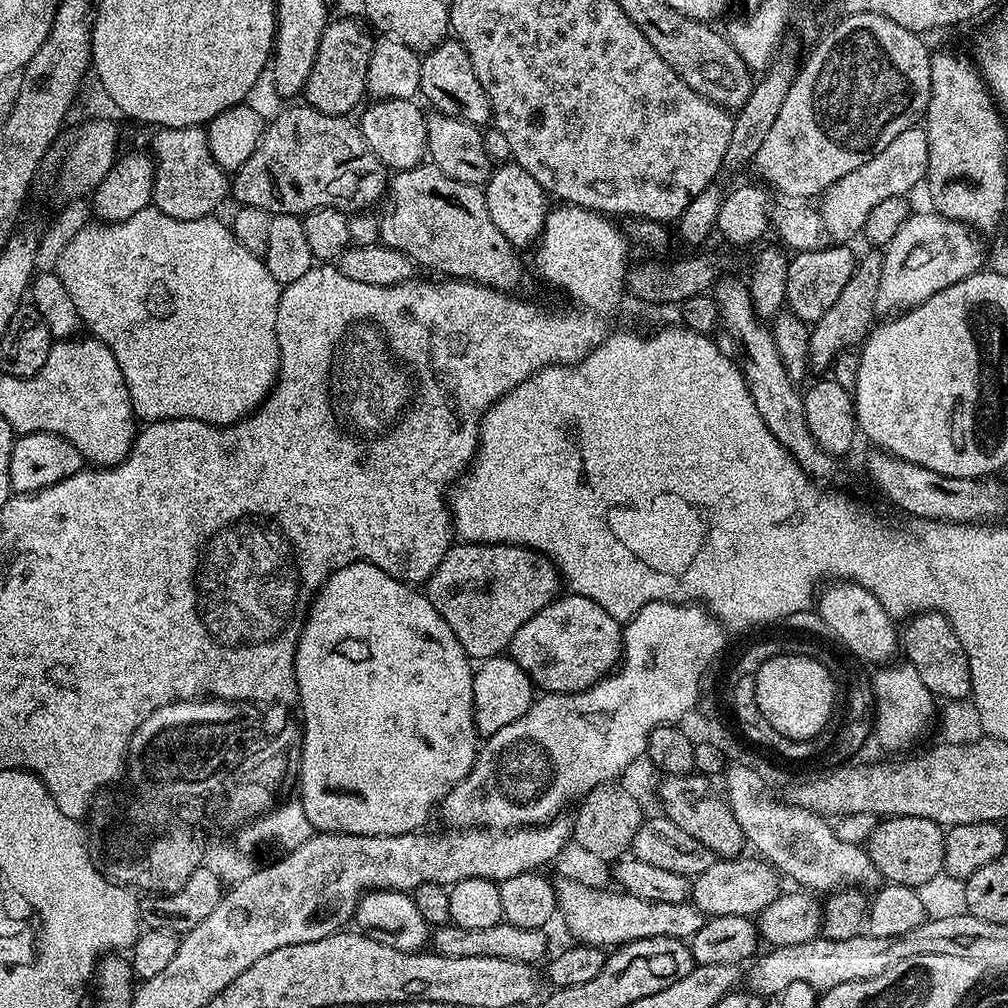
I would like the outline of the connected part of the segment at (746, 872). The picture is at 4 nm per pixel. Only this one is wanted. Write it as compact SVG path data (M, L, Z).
M748 855L713 859L710 870L706 870L692 880L691 903L697 904L705 917L751 916L756 918L762 910L766 910L766 906L770 906L770 902L774 902L776 896L780 895L781 877L776 869L765 859Z

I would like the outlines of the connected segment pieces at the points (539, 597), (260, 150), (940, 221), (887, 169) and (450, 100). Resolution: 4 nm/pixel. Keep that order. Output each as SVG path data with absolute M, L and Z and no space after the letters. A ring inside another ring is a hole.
M453 543L426 581L430 606L446 618L464 653L476 662L501 655L523 624L557 599L559 588L562 581L551 560L517 544Z
M296 102L293 108L284 108L277 114L273 120L267 121L262 138L258 142L258 146L254 150L254 154L250 154L250 158L246 158L246 162L242 162L240 169L235 172L230 180L230 196L236 199L237 205L243 206L249 204L258 210L266 210L272 216L299 216L312 212L315 208L337 208L338 211L351 214L361 210L368 210L373 207L372 203L379 201L385 195L386 189L390 183L389 169L385 168L384 163L371 152L366 146L366 142L362 138L359 127L355 123L351 124L348 116L327 116L318 110L308 107L307 103Z
M935 210L913 211L902 222L898 234L883 245L884 265L882 282L878 286L876 310L880 314L899 314L918 306L938 290L962 282L970 274L981 271L986 264L981 233L964 224L961 220L951 220Z
M913 126L902 130L886 150L874 154L866 166L850 170L838 182L830 185L818 200L818 211L824 223L825 233L833 241L848 242L852 235L863 233L866 214L886 198L908 196L916 183L923 181L928 174L928 135L923 127ZM820 203L820 204L819 204Z
M446 38L434 50L423 53L419 95L424 96L423 103L429 109L455 120L477 126L487 125L491 121L490 98L486 98L486 90L482 90L482 82L478 82L478 74L474 74L474 66L470 66L470 54L466 54L464 47L455 38Z

